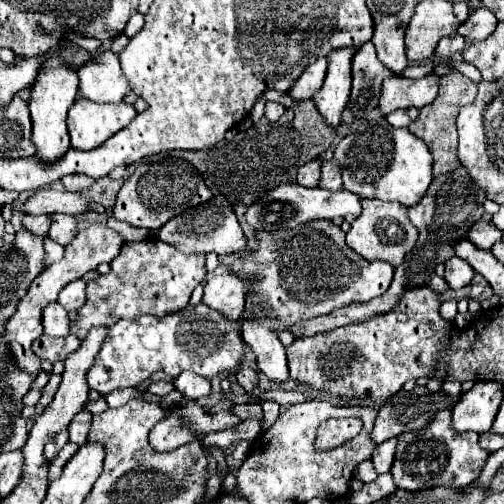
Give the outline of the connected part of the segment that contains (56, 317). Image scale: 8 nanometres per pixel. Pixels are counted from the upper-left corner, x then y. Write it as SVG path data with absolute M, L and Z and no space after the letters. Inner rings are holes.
M55 301L43 309L43 327L47 335L53 337L67 337L69 335L69 315L67 311Z

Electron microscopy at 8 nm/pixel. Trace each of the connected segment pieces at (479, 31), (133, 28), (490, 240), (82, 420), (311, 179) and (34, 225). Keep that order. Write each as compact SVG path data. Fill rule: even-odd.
M479 7L475 9L469 19L465 23L461 23L461 27L457 29L465 39L471 41L479 41L485 39L487 35L491 35L491 31L497 27L497 19L495 13L491 13L491 9L487 7Z
M135 13L131 19L129 19L129 23L127 23L127 27L125 27L125 35L127 37L133 37L137 31L141 31L141 27L143 27L143 15L141 13Z
M477 221L469 231L469 241L483 251L489 251L501 239L503 239L503 233L495 229L493 223L487 223L487 221Z
M81 411L73 417L73 421L69 423L69 441L75 445L85 445L87 443L87 433L91 427L91 413L89 411Z
M315 159L315 161L305 163L305 165L299 169L299 173L297 173L297 183L303 185L303 187L317 187L321 163L323 163L321 159Z
M23 215L23 227L35 235L45 237L49 231L49 225L51 225L49 215Z

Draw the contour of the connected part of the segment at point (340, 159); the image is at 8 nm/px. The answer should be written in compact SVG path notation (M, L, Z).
M379 119L373 125L363 125L363 129L365 131L357 131L355 141L349 143L355 147L341 147L341 141L335 147L333 159L341 167L343 189L359 195L361 199L397 201L405 207L417 205L423 193L427 193L429 177L433 177L433 157L427 145L407 129L393 129L385 119Z

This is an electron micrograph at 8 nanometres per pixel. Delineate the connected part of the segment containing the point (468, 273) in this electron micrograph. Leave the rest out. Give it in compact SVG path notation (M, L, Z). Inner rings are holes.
M451 257L445 263L445 281L451 289L461 289L461 287L469 285L473 275L475 275L473 267L467 261L459 259L459 257Z

